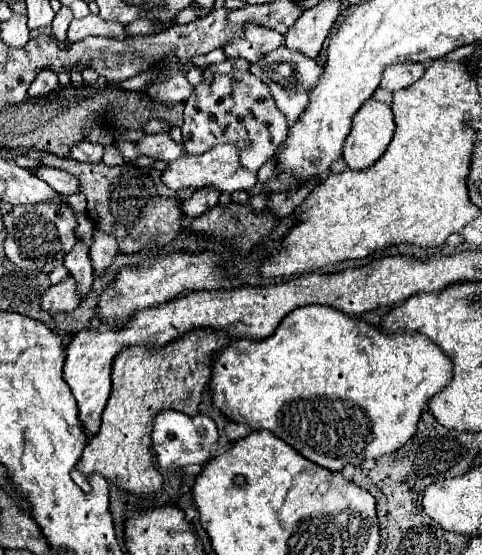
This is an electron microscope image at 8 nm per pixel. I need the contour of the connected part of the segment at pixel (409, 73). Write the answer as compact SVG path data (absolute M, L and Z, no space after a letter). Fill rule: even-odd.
M404 63L404 65L392 65L384 71L384 77L382 77L382 83L380 87L382 89L388 89L388 91L398 91L398 89L404 89L404 87L410 87L414 81L418 81L418 77L426 71L424 63Z

